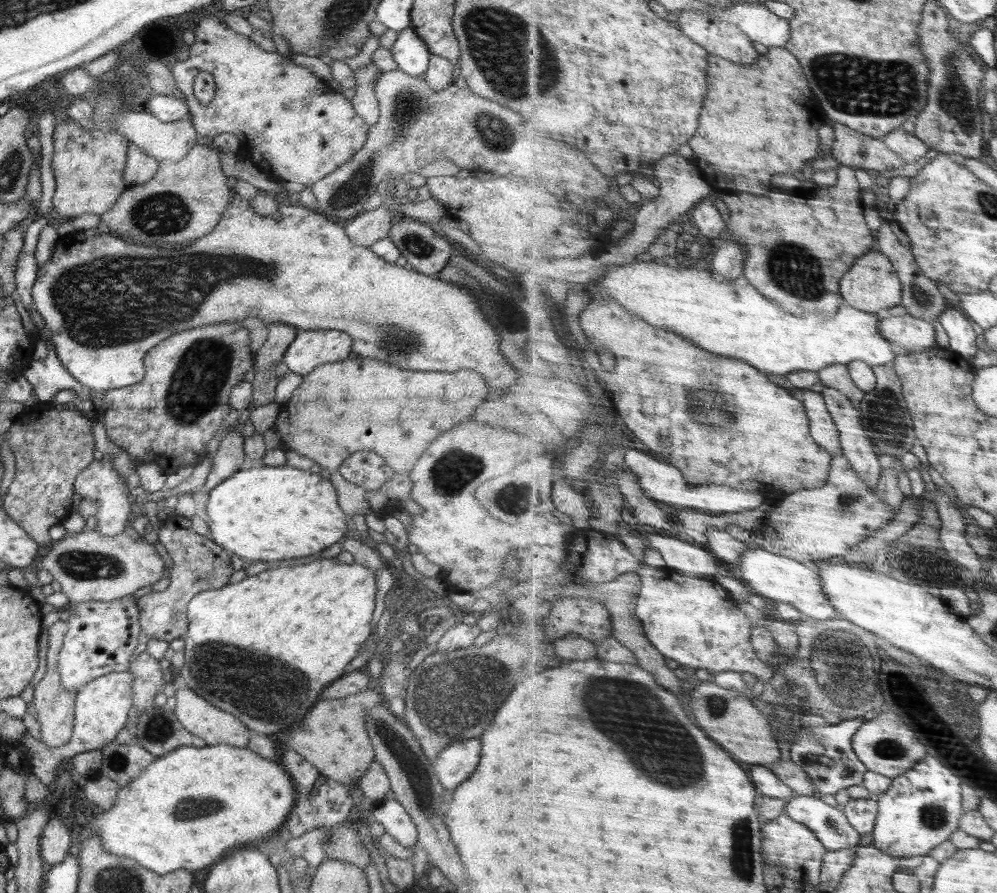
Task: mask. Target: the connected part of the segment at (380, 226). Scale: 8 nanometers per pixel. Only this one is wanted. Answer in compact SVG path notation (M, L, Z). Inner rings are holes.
M382 203L374 210L364 210L360 215L343 223L343 227L354 244L369 247L374 242L389 236L393 216L394 214Z

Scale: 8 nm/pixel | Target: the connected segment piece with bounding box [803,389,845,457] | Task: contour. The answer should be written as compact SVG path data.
M803 390L805 406L811 419L812 433L822 448L828 448L836 456L845 454L842 444L841 428L830 413L824 394Z

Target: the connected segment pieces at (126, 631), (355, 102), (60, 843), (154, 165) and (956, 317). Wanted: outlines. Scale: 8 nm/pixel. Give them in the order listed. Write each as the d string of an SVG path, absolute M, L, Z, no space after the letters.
M126 595L111 601L72 603L66 620L66 635L58 651L60 684L66 692L76 692L91 680L109 672L129 670L132 652L136 650L140 634L139 610L134 595Z
M374 62L368 65L362 71L355 73L357 84L354 87L354 97L350 102L356 114L361 116L369 127L372 127L379 118L379 104L374 85L382 72Z
M52 818L40 837L40 856L43 862L54 866L64 861L70 850L70 832L58 818Z
M128 142L126 167L124 167L124 180L127 186L146 183L156 174L158 167L158 160L148 156L134 143Z
M948 306L942 314L940 321L951 338L950 348L962 353L966 360L975 358L976 354L980 352L978 342L976 342L980 330L976 327L976 324L967 315L951 306Z

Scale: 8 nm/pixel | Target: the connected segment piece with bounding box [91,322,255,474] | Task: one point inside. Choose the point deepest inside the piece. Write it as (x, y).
(169, 417)

